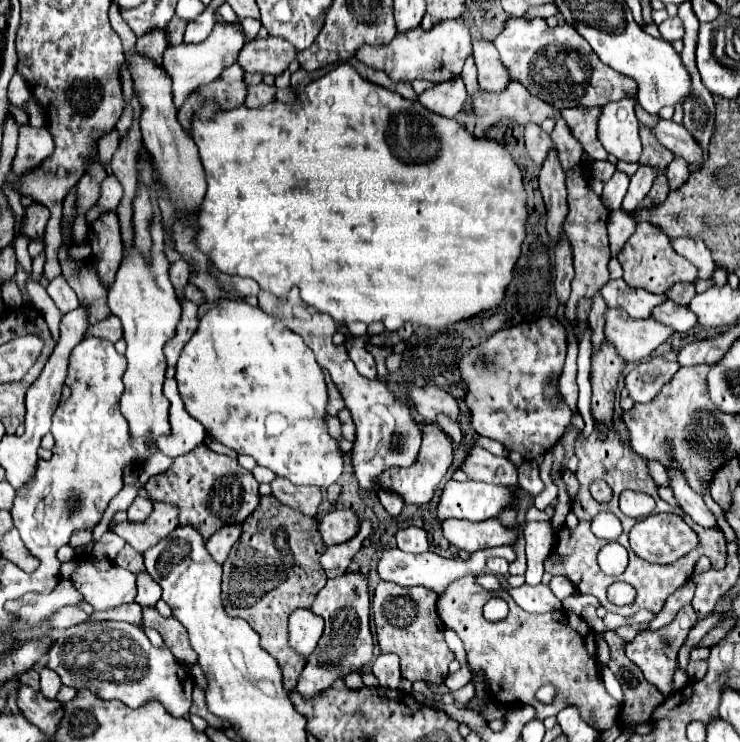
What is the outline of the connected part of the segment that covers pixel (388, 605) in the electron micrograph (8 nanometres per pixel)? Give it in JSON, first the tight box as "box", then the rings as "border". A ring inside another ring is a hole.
{"box":[372,582,454,686],"border":[[[380,582],[374,590],[372,612],[380,650],[400,656],[402,676],[410,682],[422,680],[440,686],[448,676],[448,664],[454,660],[454,652],[444,642],[444,624],[436,614],[436,600],[438,594],[424,586],[402,588],[392,582]]]}

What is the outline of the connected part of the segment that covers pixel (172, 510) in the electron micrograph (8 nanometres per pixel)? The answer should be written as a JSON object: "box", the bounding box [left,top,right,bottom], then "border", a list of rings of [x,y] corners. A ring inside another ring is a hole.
{"box":[108,502,180,552],"border":[[[154,502],[154,510],[144,522],[124,520],[120,524],[114,524],[114,520],[110,520],[108,528],[116,532],[120,538],[124,538],[134,550],[146,552],[148,548],[156,546],[164,536],[168,536],[180,524],[178,514],[180,512],[174,504]]]}

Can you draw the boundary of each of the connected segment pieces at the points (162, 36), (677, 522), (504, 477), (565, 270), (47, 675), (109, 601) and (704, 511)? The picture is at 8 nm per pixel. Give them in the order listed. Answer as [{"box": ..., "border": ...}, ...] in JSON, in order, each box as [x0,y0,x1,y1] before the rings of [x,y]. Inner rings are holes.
[{"box":[136,30,168,64],"border":[[[152,30],[144,36],[138,38],[136,42],[136,48],[142,56],[150,58],[152,62],[156,64],[162,64],[162,54],[164,54],[164,48],[168,48],[168,38],[166,38],[166,32],[164,30]]]},{"box":[630,514,698,562],"border":[[[652,514],[630,530],[632,550],[648,562],[674,562],[698,544],[698,536],[676,514]]]},{"box":[462,446,518,486],"border":[[[480,446],[472,448],[466,464],[462,464],[462,470],[470,480],[518,486],[518,468],[508,458],[494,456]]]},{"box":[554,236,574,304],"border":[[[566,236],[554,246],[555,254],[555,281],[554,286],[558,302],[566,304],[570,296],[570,282],[574,278],[574,268],[572,268],[572,252]]]},{"box":[40,666,62,698],"border":[[[42,666],[42,668],[40,668],[40,692],[42,692],[46,698],[56,698],[60,686],[62,686],[62,682],[60,682],[58,674],[52,672],[50,668]]]},{"box":[70,559,136,610],"border":[[[84,559],[72,572],[70,580],[74,580],[76,588],[94,610],[110,610],[120,604],[130,604],[136,598],[136,576],[111,560],[92,562],[91,559]]]},{"box":[668,462,718,528],"border":[[[670,462],[668,468],[668,476],[670,476],[670,486],[680,502],[680,508],[700,526],[704,528],[718,528],[716,516],[708,510],[708,506],[704,504],[704,500],[688,486],[688,480],[684,476],[684,472],[680,470],[680,466],[676,462]]]}]

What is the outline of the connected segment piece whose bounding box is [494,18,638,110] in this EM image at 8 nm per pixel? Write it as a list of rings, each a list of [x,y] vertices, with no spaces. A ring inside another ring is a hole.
[[[510,18],[494,40],[494,46],[498,48],[510,76],[522,82],[530,94],[542,98],[558,110],[574,106],[604,106],[638,92],[638,84],[602,64],[600,58],[590,50],[590,44],[576,32],[576,28],[570,28],[570,24],[550,28],[542,18]],[[576,58],[584,64],[586,72],[580,72],[580,68],[574,66]]]

